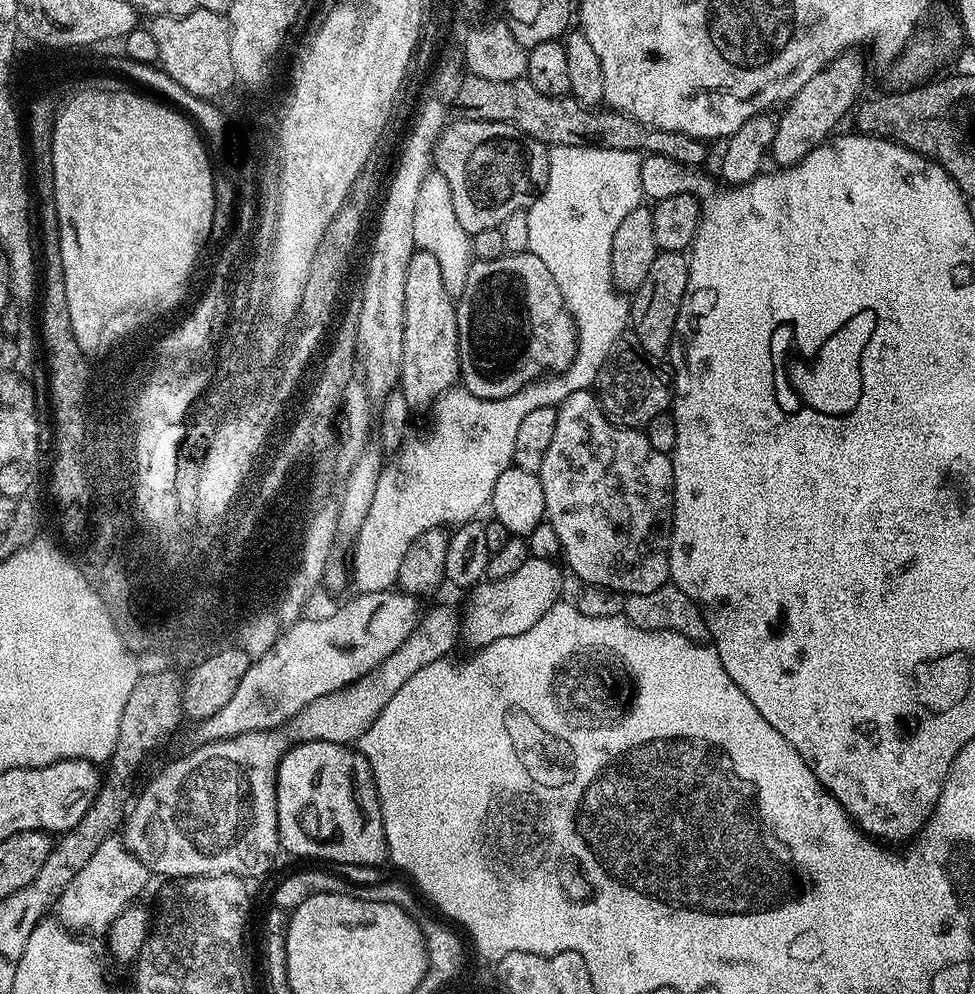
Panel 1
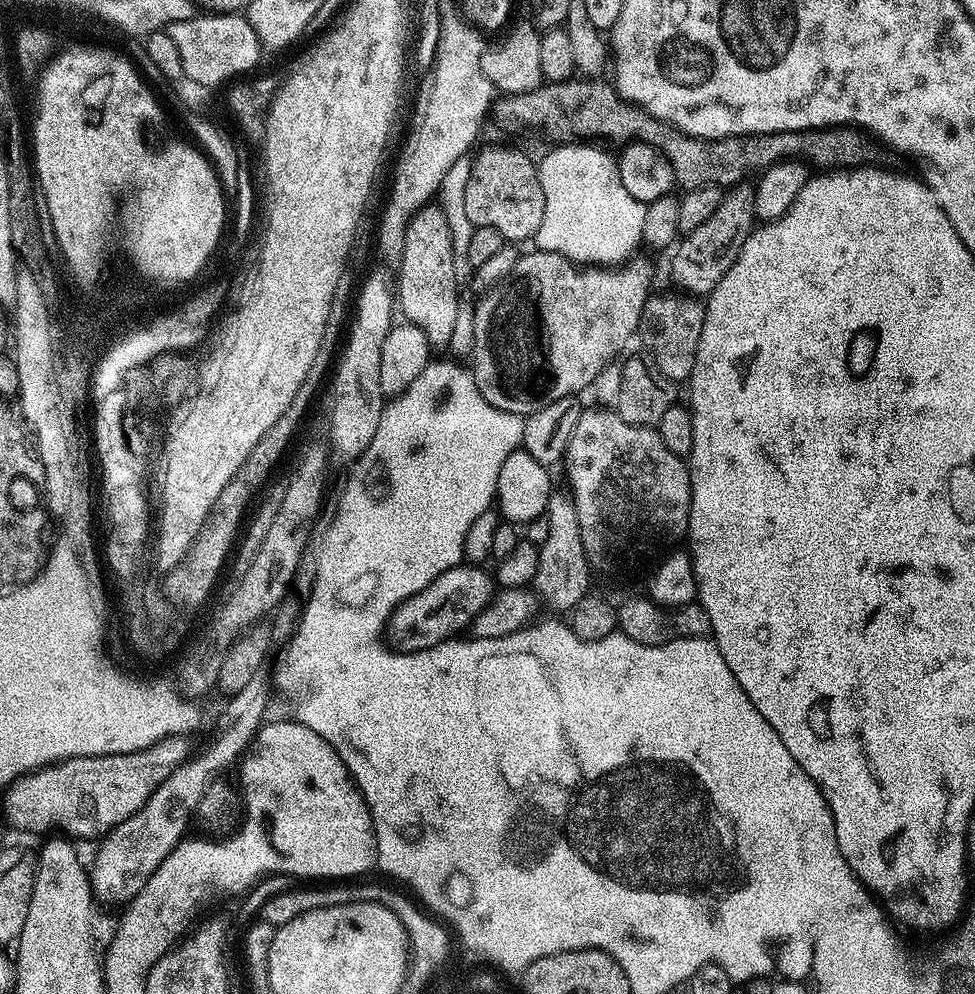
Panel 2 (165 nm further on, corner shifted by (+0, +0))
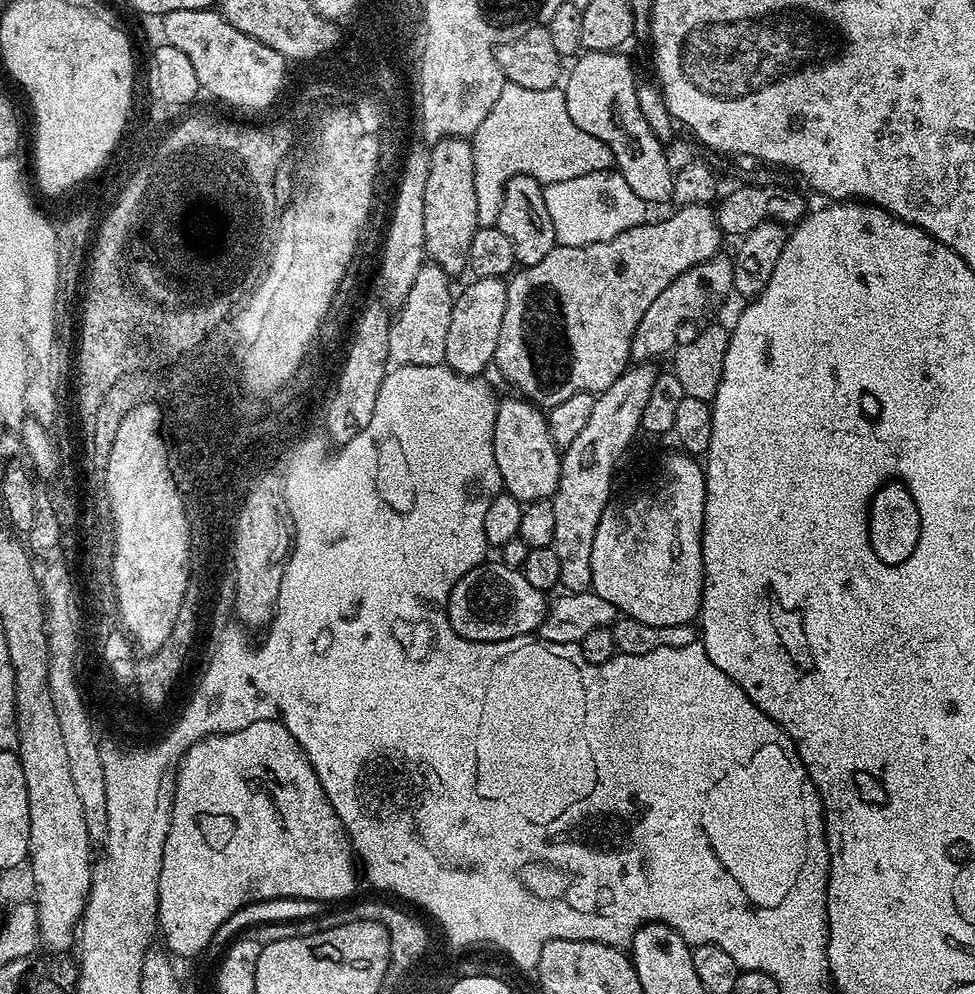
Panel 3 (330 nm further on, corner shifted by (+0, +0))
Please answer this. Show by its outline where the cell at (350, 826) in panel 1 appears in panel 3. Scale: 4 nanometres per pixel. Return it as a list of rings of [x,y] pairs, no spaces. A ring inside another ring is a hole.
[[[259,720],[242,730],[210,734],[205,740],[197,739],[180,757],[174,769],[174,787],[172,789],[172,821],[168,827],[168,837],[162,858],[162,874],[158,878],[158,932],[168,943],[167,951],[173,957],[196,956],[203,948],[211,945],[208,932],[216,932],[222,922],[226,922],[240,908],[247,904],[258,904],[291,898],[299,900],[340,900],[348,896],[356,888],[356,872],[358,876],[358,860],[352,851],[352,841],[348,839],[348,831],[338,818],[334,806],[326,798],[326,790],[322,782],[318,782],[318,774],[304,757],[298,742],[286,730],[279,720]]]

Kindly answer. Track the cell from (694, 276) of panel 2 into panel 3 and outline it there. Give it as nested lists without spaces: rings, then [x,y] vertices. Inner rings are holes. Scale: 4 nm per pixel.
[[[724,254],[703,260],[678,278],[674,278],[674,282],[670,282],[670,286],[666,286],[666,290],[662,290],[662,294],[658,294],[654,302],[650,302],[650,310],[642,314],[642,322],[638,322],[638,328],[632,335],[631,359],[644,362],[649,358],[656,358],[652,356],[662,355],[663,352],[671,353],[678,344],[676,335],[687,320],[696,320],[699,316],[706,315],[715,304],[720,304],[727,296],[733,295],[733,278],[732,261],[727,255],[724,257]]]

